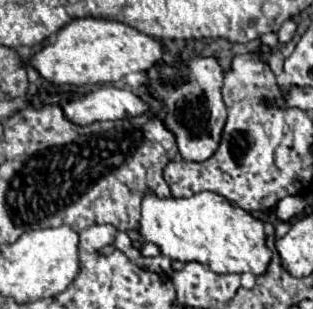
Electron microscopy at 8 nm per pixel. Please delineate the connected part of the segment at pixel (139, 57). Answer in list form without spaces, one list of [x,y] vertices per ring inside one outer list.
[[[73,19],[49,41],[29,63],[55,85],[101,85],[117,83],[133,71],[147,71],[161,61],[167,49],[155,37],[149,37],[125,23],[109,19]]]

